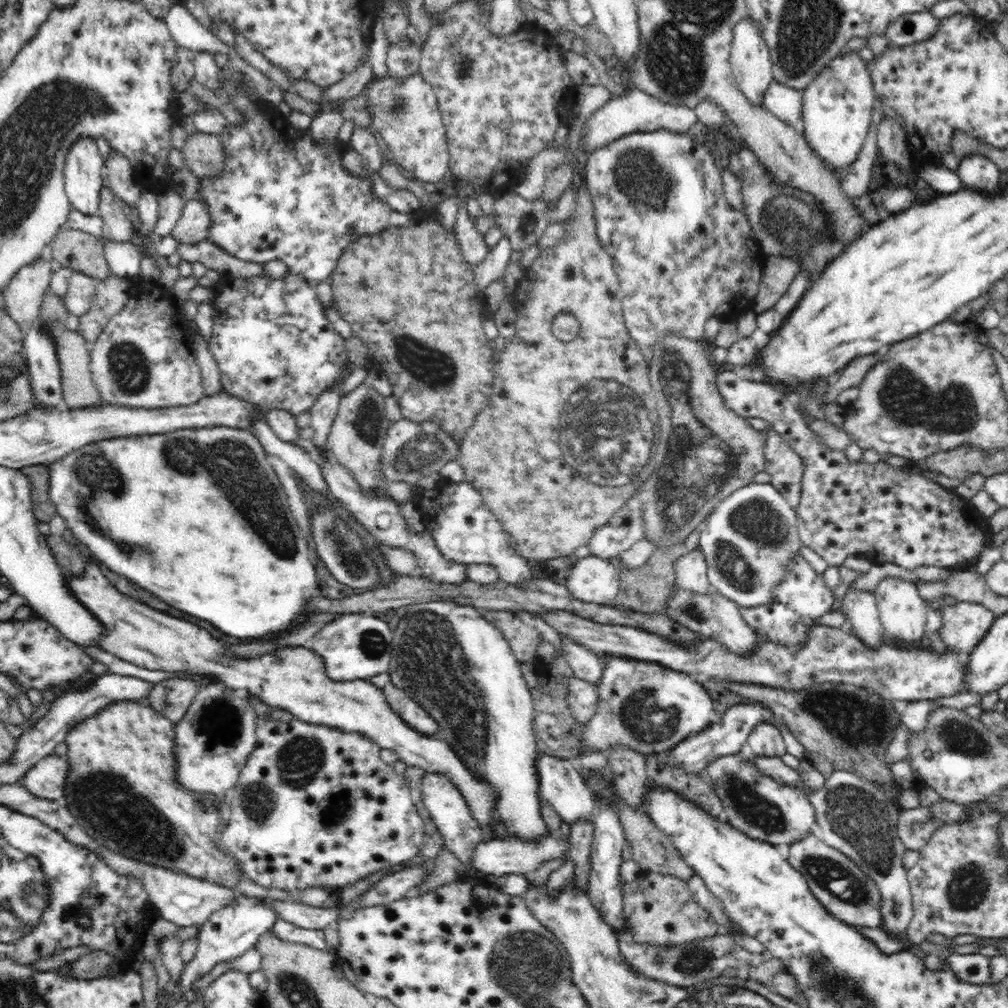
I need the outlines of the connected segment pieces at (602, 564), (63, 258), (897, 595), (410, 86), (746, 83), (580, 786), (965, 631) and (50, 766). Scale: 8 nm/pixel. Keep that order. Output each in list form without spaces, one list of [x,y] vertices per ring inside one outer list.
[[[596,555],[580,558],[572,564],[566,587],[580,600],[606,605],[620,592],[618,569]]]
[[[60,226],[49,242],[55,264],[103,281],[110,273],[102,237]]]
[[[886,577],[875,586],[873,594],[878,605],[879,620],[887,640],[894,640],[897,644],[905,646],[917,646],[925,643],[929,607],[926,607],[924,599],[918,594],[917,583],[897,577]]]
[[[418,72],[401,79],[390,74],[383,79],[373,76],[364,89],[372,118],[369,128],[382,142],[390,160],[401,170],[408,171],[411,178],[440,185],[440,180],[449,170],[450,153],[432,85]]]
[[[743,18],[736,23],[733,30],[732,48],[730,48],[730,64],[737,85],[750,103],[764,105],[763,96],[773,79],[771,53],[758,29],[758,25],[750,18]]]
[[[540,752],[541,755],[536,761],[535,769],[539,778],[539,796],[544,799],[552,808],[560,815],[562,821],[572,824],[580,819],[588,819],[590,812],[597,803],[593,792],[582,779],[577,763],[571,760],[546,755]]]
[[[957,601],[954,606],[941,605],[939,637],[952,651],[971,653],[994,622],[996,614],[988,608]]]
[[[50,754],[36,762],[20,780],[20,784],[34,796],[62,802],[69,764],[66,756]]]

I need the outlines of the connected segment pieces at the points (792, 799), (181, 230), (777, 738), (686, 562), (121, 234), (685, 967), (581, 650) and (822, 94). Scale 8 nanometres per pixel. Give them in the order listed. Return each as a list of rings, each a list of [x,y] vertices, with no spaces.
[[[740,751],[711,760],[703,775],[713,780],[715,795],[722,801],[729,823],[750,838],[786,848],[810,832],[817,833],[815,810],[805,793],[764,775],[754,763],[744,761]]]
[[[200,200],[186,201],[176,226],[169,236],[176,239],[177,244],[196,244],[208,239],[208,232],[212,226],[212,219],[206,205]]]
[[[759,722],[750,731],[747,742],[757,756],[782,758],[787,753],[779,727],[770,722]]]
[[[697,545],[688,548],[688,552],[676,560],[674,570],[678,587],[694,593],[706,593],[711,589],[706,561]]]
[[[102,186],[98,214],[104,224],[102,236],[105,239],[128,242],[134,234],[134,226],[130,220],[126,219],[126,215],[120,208],[121,204],[115,204],[116,198],[110,188]]]
[[[626,929],[622,930],[618,936],[622,959],[632,967],[632,971],[679,987],[693,986],[708,979],[716,979],[726,975],[729,968],[736,968],[740,972],[744,972],[750,966],[760,964],[765,959],[758,953],[748,952],[733,940],[733,936],[726,933],[720,933],[712,938],[706,938],[706,940],[690,942],[686,946],[674,946],[674,948],[639,944],[634,941],[633,935]]]
[[[568,637],[561,638],[561,647],[567,663],[574,672],[573,677],[598,685],[604,672],[605,661],[596,657],[586,645],[576,643]]]
[[[856,51],[838,55],[801,90],[802,133],[816,157],[833,172],[856,160],[876,107],[874,85],[866,63]]]

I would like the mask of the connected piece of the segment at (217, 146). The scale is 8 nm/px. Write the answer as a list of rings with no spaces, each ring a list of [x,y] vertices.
[[[196,131],[186,138],[185,146],[180,151],[186,168],[200,178],[214,178],[224,170],[226,153],[218,135]]]

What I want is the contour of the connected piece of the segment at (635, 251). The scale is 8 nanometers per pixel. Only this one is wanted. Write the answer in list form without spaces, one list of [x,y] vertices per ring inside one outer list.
[[[666,129],[648,132],[635,132],[613,140],[609,145],[594,149],[588,156],[585,172],[581,182],[588,188],[592,196],[594,211],[594,222],[596,234],[605,251],[612,257],[613,265],[616,267],[616,275],[620,289],[624,294],[622,298],[622,310],[624,322],[632,340],[640,347],[644,359],[649,364],[653,355],[653,346],[663,340],[663,336],[670,331],[680,333],[689,339],[704,342],[704,324],[711,318],[719,318],[726,321],[735,321],[738,316],[744,314],[754,306],[754,298],[758,294],[758,284],[762,276],[765,257],[753,235],[751,224],[744,212],[740,213],[726,199],[722,173],[716,165],[714,156],[706,144],[694,142],[688,134],[676,133]]]

